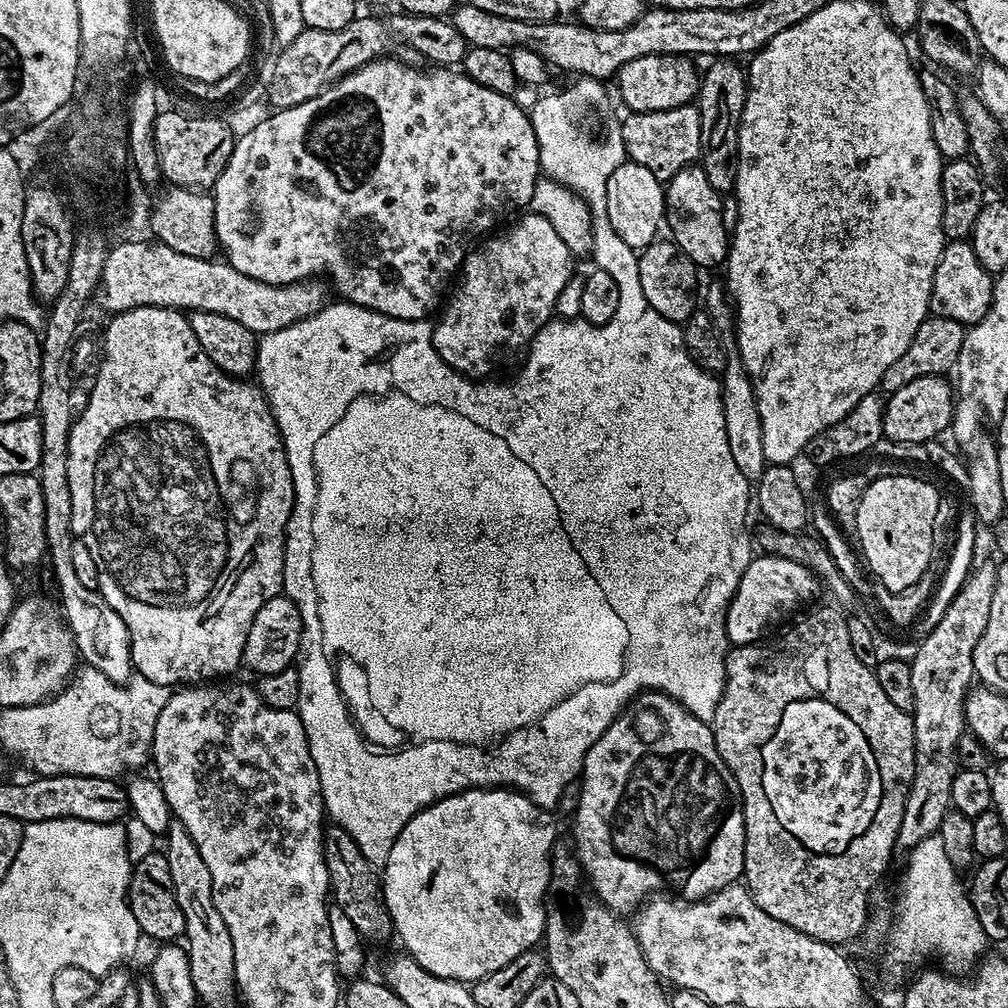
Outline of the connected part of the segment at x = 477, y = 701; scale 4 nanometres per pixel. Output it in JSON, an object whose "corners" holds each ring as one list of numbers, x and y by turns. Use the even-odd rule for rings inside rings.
{"corners":[[628,264,628,294,621,296,622,290,618,290,618,294,620,295,618,310,614,310,614,318,610,318,610,322,605,324,588,324,579,318,575,320,559,318,549,320,544,329,528,345,526,349,528,361,525,362,524,369,513,380,508,380,505,384,495,384,495,379,492,378,477,382,475,379,462,375,461,372,454,371,450,366,446,366,446,362,442,362,442,358,432,341,433,325,428,320,399,320,398,318,390,318,381,312,375,312,369,308,347,302,329,303,328,307,318,314,314,314,302,322,294,322,294,326,265,332,259,337,256,346,255,370,255,375,260,376,260,380,258,379,259,387,267,398,268,405,272,407,272,416,276,420,280,436,284,439,284,448,292,448,292,461,289,464,296,464,296,468,300,468,300,472,312,472,312,488,316,488,316,492,312,492,312,513,308,515,310,540,304,540,304,528,288,528,288,537,284,543,284,565,282,566,282,582,284,583,285,593,292,599,296,599,299,595,300,548,310,548,308,580,312,580,312,591,317,591,318,618,322,625,322,638,325,648,338,646,348,649,348,652,355,653,355,656,363,660,364,664,368,666,374,690,386,690,388,686,398,688,400,684,408,684,408,716,456,720,454,722,456,732,420,732,420,736,428,736,428,740,406,740,408,732,394,732,388,726,388,723,384,722,384,718,374,710,374,706,370,704,368,692,366,692,366,678,360,678,345,671,340,675,340,682,343,684,344,692,348,695,348,700,351,700,356,718,360,724,363,724,365,735,364,737,359,736,348,725,348,718,344,715,343,704,340,704,337,697,336,685,332,683,332,675,327,669,327,662,298,660,295,665,298,674,298,702,294,710,300,715,300,721,306,730,306,742,310,746,310,758,314,758,314,766,318,770,320,793,324,799,327,819,333,825,341,827,347,834,350,834,354,842,358,844,358,849,361,850,363,857,370,864,375,866,384,865,390,854,390,846,394,846,398,834,402,834,402,830,406,826,406,822,410,822,410,818,414,818,422,809,428,808,431,804,437,804,438,801,444,800,447,796,453,796,471,788,511,788,530,797,542,810,552,810,552,807,563,798,564,791,572,783,572,787,577,783,584,767,586,754,594,746,594,742,598,742,598,738,602,738,605,730,628,707,630,703,628,692,630,689,635,689,634,691,639,689,638,682,645,670,648,676,644,680,643,687,645,689,653,692,664,692,668,696,673,696,682,707,690,710,690,714,694,714,694,718,699,720,710,722,716,717,718,702,724,693,724,679,726,678,724,660,730,651,727,636,727,610,735,596,735,591,738,590,739,580,745,574,746,568,750,566,754,557,754,540,750,532,748,536,748,528,744,525,744,519,748,516,748,504,750,508,750,483,742,474,742,471,738,470,737,463,734,462,733,455,730,454,726,436,726,421,723,417,721,381,713,373,702,370,696,365,694,358,690,358,690,354,684,348,683,327,679,323,668,321,647,302,645,295,642,294,642,285,639,282,639,264],[408,392,412,392,412,396,420,396,420,400,436,400,436,404,432,404,432,408,420,408,420,404,412,404,412,400,408,400],[312,428,316,428,318,442,312,444,312,460,308,460,308,436,312,436],[544,476,552,476,552,484,548,484,548,480],[366,741,372,744,377,743,380,746,385,745,388,748,394,748,397,745,403,746,403,751,384,755,380,752,371,752,364,745]]}

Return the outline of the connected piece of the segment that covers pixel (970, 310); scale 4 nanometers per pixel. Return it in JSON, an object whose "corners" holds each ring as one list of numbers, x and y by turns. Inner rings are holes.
{"corners":[[954,240,945,243,934,270,934,282,928,307,931,315,952,318,965,326,977,324,986,314,992,301,993,273,985,270,976,261,976,255,968,240]]}

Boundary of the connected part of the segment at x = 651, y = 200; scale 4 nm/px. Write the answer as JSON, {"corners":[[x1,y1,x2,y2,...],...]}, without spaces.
{"corners":[[629,160,619,164,607,179,607,220,611,229,630,247,641,250,657,239,658,228,665,219,664,190,663,181,656,179,646,166]]}

